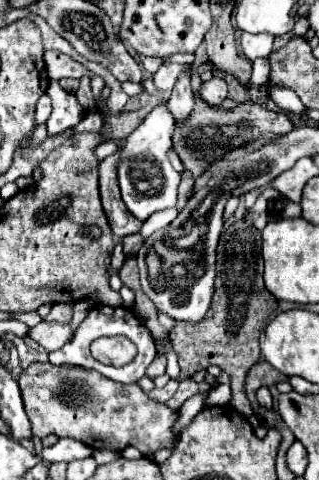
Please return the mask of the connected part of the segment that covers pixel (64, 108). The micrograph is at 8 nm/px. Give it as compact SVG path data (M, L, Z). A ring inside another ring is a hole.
M49 81L47 93L53 99L53 111L51 111L51 117L47 121L49 135L59 135L59 133L63 133L65 129L77 125L83 119L85 113L81 109L81 105L77 103L75 95L73 93L65 93L59 87L57 81Z

